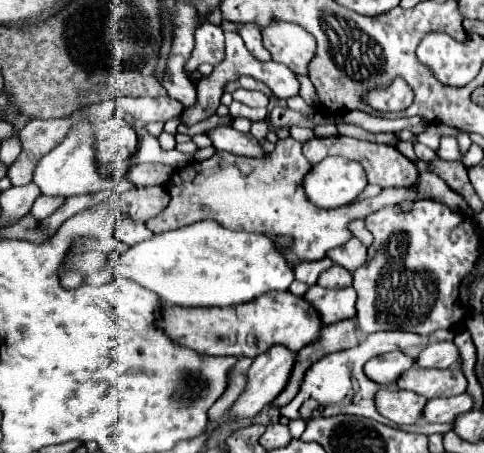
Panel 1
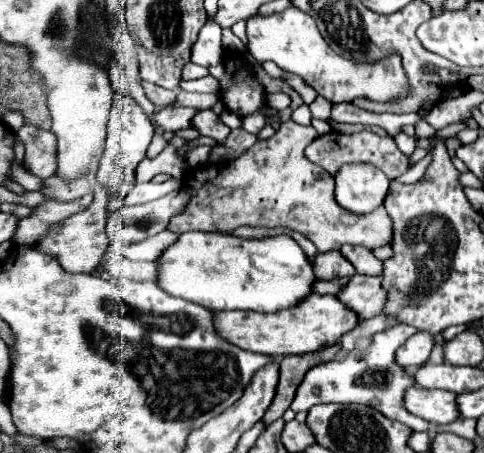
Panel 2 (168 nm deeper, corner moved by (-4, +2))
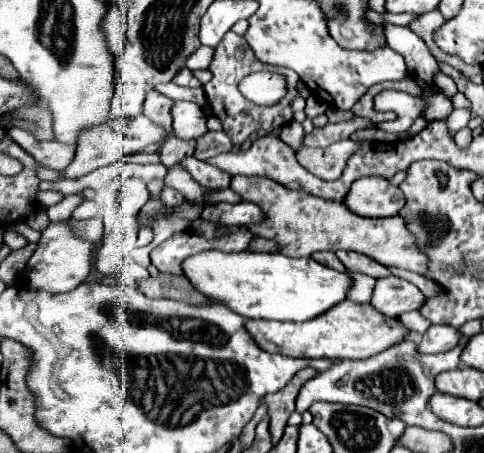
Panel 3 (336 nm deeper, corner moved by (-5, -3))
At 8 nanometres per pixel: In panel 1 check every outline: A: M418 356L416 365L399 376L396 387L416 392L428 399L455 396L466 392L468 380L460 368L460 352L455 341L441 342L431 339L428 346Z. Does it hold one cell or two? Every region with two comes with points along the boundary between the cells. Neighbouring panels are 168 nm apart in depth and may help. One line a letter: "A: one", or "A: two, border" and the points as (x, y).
A: two, border (458, 364), (444, 368), (416, 365)

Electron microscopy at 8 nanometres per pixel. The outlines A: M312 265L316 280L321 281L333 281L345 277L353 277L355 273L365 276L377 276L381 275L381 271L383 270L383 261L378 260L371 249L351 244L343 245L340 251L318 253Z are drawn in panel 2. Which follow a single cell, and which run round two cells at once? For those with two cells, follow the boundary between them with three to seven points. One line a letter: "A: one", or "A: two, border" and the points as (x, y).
A: two, border (340, 250), (340, 253), (354, 267), (356, 272)

